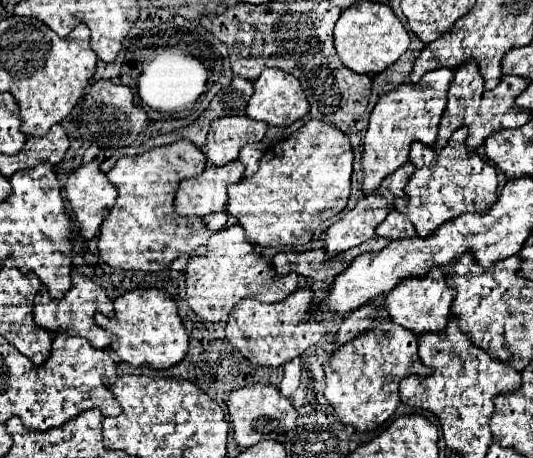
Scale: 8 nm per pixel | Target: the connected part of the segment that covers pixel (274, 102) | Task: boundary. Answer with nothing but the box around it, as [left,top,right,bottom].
[246,68,310,126]

